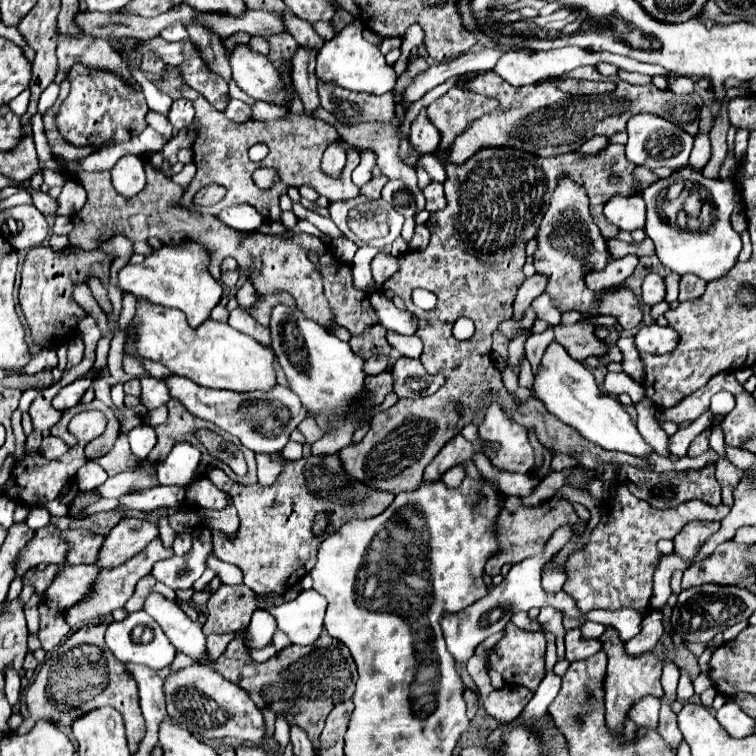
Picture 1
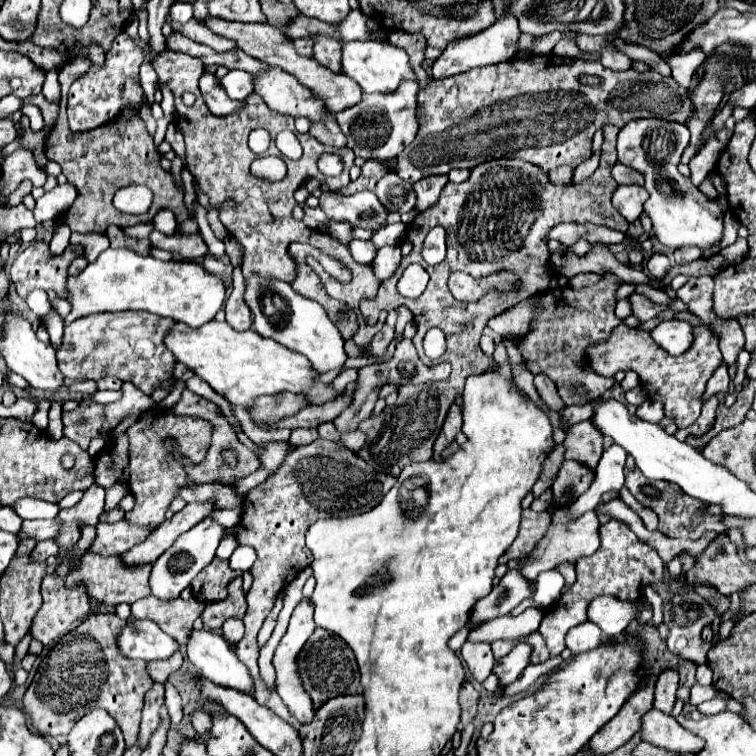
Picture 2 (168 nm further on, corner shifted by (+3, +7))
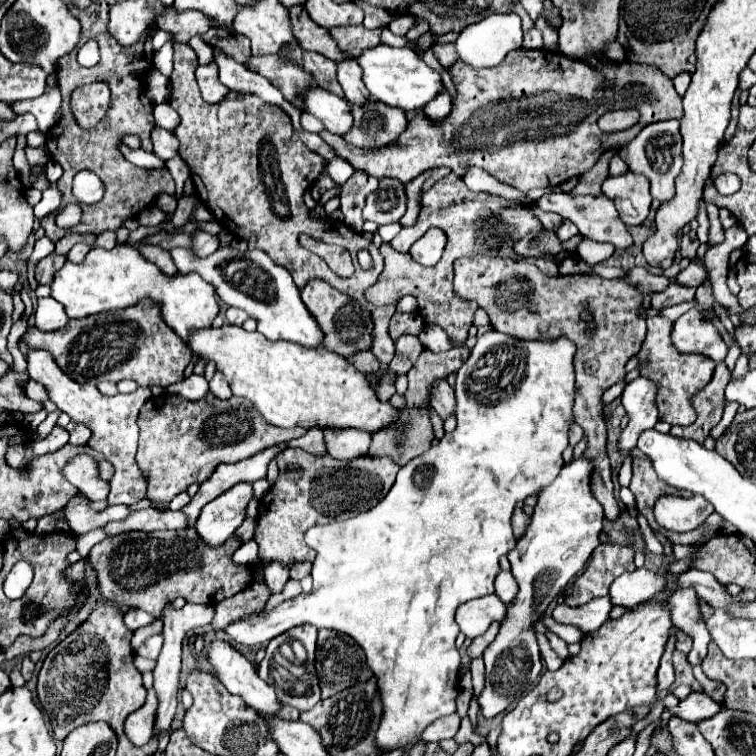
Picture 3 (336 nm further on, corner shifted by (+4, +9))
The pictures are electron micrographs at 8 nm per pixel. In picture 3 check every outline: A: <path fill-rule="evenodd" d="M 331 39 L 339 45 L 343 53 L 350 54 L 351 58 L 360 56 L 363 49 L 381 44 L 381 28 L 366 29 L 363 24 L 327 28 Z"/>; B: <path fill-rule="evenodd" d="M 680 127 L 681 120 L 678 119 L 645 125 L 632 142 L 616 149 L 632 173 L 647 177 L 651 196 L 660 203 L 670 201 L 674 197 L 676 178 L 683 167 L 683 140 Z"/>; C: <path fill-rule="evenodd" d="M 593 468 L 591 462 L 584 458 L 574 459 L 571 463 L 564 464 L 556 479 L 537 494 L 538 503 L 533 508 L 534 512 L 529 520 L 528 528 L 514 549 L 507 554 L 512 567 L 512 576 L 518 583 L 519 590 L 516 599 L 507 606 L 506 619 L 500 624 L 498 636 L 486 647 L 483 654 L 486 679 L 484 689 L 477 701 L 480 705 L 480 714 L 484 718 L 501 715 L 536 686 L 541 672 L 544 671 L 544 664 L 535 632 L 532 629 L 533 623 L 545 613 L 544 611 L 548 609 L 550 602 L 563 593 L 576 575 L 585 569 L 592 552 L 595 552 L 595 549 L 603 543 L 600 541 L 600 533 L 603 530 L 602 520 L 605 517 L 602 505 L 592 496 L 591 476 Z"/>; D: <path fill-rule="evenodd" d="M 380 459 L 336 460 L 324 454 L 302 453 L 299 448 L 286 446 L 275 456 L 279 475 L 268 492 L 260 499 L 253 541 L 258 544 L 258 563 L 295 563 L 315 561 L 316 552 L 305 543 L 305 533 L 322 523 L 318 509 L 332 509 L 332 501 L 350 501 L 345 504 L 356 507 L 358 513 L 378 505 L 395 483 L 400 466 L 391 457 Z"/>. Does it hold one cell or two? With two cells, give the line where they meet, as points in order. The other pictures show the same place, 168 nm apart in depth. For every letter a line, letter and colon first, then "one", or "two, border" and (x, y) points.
A: one
B: one
C: one
D: one

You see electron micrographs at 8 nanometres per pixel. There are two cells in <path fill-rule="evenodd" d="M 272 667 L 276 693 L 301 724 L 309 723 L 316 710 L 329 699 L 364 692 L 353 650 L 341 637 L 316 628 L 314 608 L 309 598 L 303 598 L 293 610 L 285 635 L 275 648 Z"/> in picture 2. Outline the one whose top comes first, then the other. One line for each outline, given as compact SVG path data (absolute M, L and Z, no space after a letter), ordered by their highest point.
M303 598L296 605L295 610L293 610L288 627L286 627L285 635L283 635L280 643L278 643L278 647L275 648L272 658L276 693L279 694L283 703L289 708L290 714L296 717L301 724L309 723L316 712L313 700L311 700L309 692L305 690L300 673L298 672L298 656L300 651L303 650L303 646L307 644L309 637L313 635L315 629L314 608L309 598Z
M316 628L298 656L298 672L317 710L329 699L341 695L363 694L364 687L355 654L349 644L323 628Z

